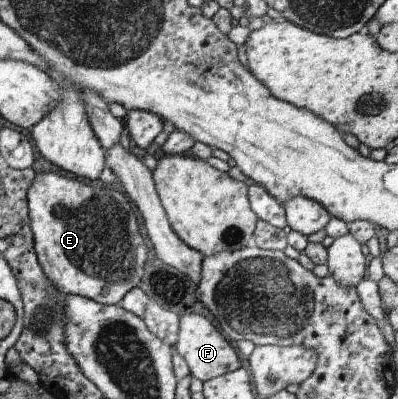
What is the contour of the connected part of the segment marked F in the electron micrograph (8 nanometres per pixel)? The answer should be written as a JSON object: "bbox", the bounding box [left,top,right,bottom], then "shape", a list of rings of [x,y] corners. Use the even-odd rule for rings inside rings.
{"bbox":[173,313,241,382],"shape":[[[197,313],[182,315],[179,325],[178,336],[173,350],[179,352],[186,359],[190,375],[193,378],[206,382],[208,379],[216,378],[241,368],[241,359],[239,359],[237,351],[221,337],[221,333],[203,315],[197,315]]]}

